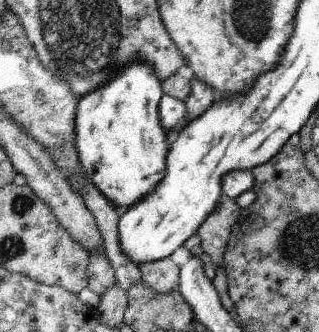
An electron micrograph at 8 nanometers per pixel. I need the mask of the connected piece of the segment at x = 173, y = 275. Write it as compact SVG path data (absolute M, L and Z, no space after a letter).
M171 257L158 260L158 262L140 264L139 269L143 283L158 294L168 294L168 292L179 290L180 268Z

